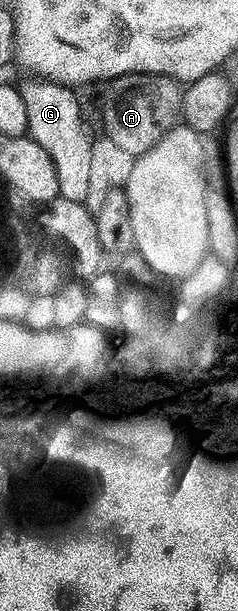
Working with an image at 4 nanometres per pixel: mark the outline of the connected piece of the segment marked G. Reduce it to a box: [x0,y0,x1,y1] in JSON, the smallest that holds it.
[20,78,95,201]

